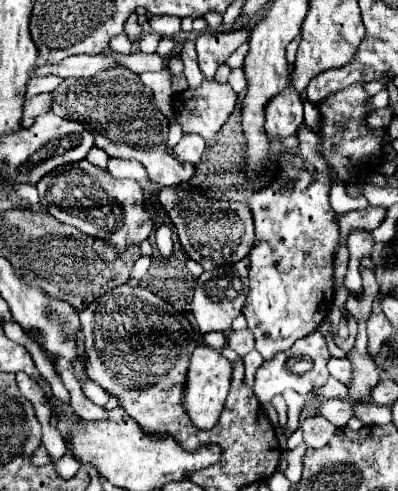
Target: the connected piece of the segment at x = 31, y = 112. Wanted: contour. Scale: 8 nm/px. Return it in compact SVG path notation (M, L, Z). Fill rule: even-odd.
M37 94L37 96L31 96L25 100L25 106L23 106L23 126L33 126L35 118L39 114L45 114L51 110L51 104L53 104L53 96L51 94Z

